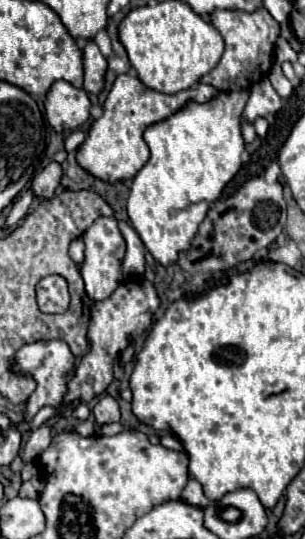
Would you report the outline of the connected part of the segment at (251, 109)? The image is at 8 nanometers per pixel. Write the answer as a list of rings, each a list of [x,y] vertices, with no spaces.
[[[261,79],[257,85],[251,87],[251,97],[241,113],[241,121],[253,123],[257,117],[275,115],[281,109],[281,99],[271,87],[269,79]]]

